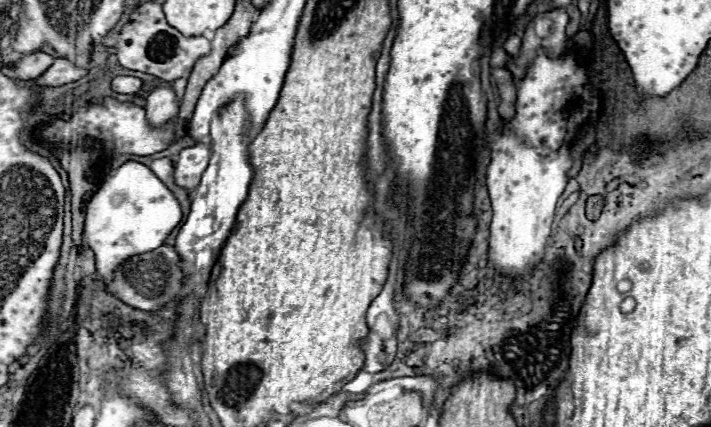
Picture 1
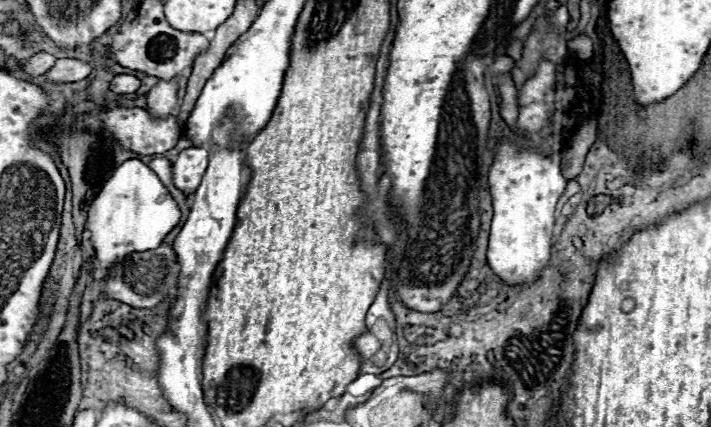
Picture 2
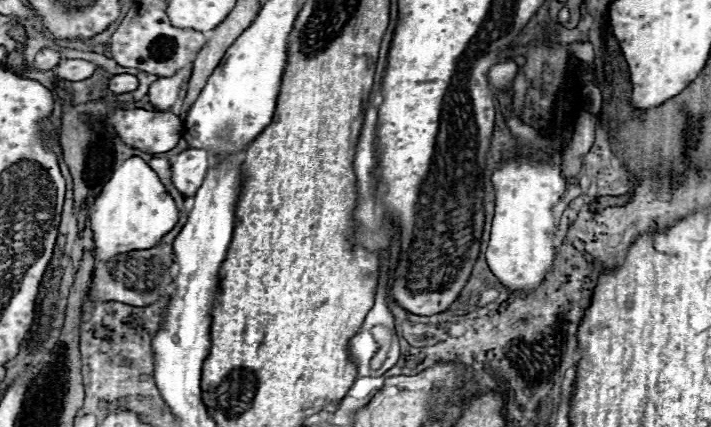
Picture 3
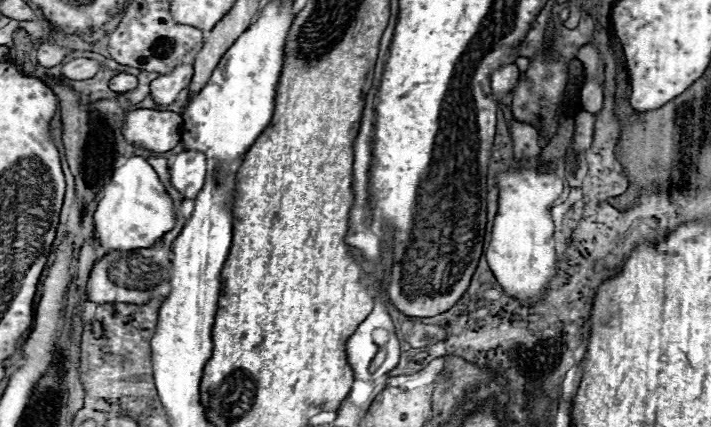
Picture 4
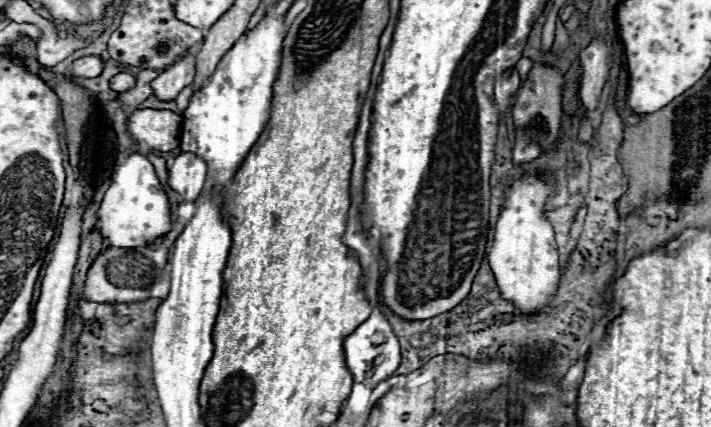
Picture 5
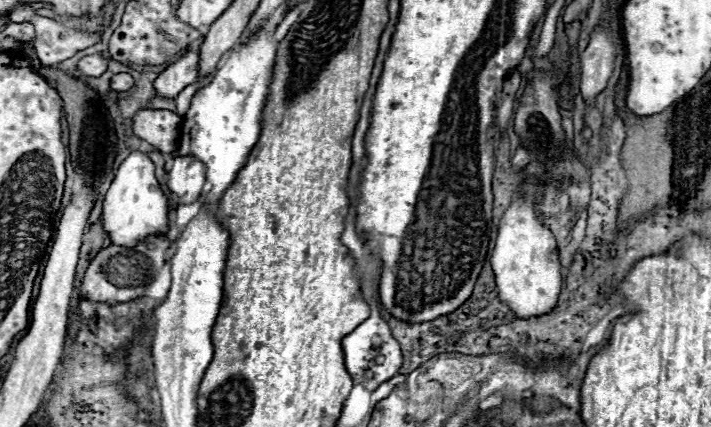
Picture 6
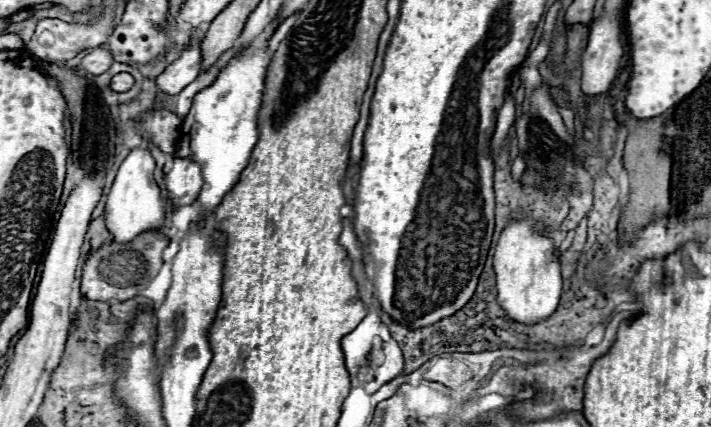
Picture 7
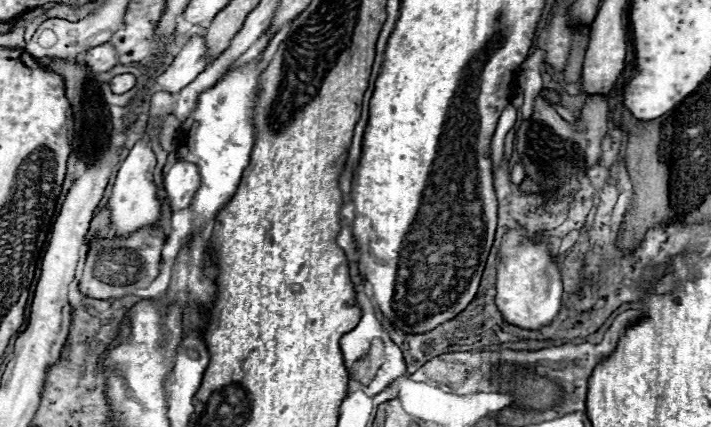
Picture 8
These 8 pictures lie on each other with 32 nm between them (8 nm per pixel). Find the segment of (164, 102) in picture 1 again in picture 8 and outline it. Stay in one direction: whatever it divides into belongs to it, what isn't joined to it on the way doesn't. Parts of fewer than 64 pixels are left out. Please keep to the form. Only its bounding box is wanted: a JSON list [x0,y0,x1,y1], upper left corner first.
[156,36,206,94]

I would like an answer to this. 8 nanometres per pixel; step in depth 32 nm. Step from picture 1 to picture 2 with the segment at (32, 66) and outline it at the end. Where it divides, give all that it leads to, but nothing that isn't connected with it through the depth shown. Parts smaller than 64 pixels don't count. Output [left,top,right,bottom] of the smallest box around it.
[20,52,58,76]

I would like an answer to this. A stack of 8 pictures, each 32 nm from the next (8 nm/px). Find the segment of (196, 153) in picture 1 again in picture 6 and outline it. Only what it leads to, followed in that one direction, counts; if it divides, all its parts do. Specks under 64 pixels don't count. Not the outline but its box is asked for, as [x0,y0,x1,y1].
[168,156,206,204]

